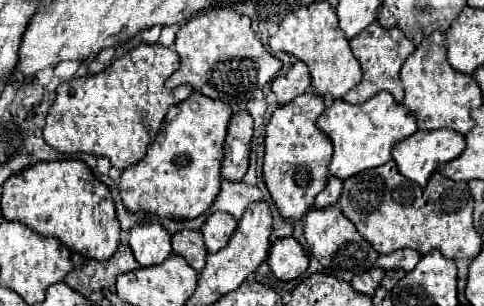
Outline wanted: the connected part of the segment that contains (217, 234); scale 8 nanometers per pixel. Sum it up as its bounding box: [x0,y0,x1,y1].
[200,211,238,253]

